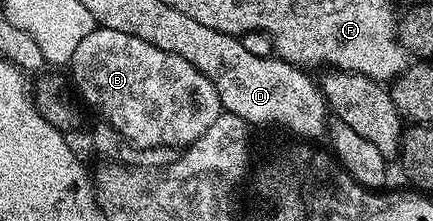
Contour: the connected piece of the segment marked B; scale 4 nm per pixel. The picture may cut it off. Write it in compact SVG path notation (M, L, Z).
M97 26L72 53L68 71L83 101L95 107L102 114L101 118L134 146L185 149L208 133L208 129L212 129L212 121L216 121L216 117L223 112L222 102L212 81L208 81L208 77L204 77L196 65L188 65L184 57L176 57L176 53L164 53L164 49L156 49L156 45L148 45L148 41L132 37L132 33L120 33L116 29Z

